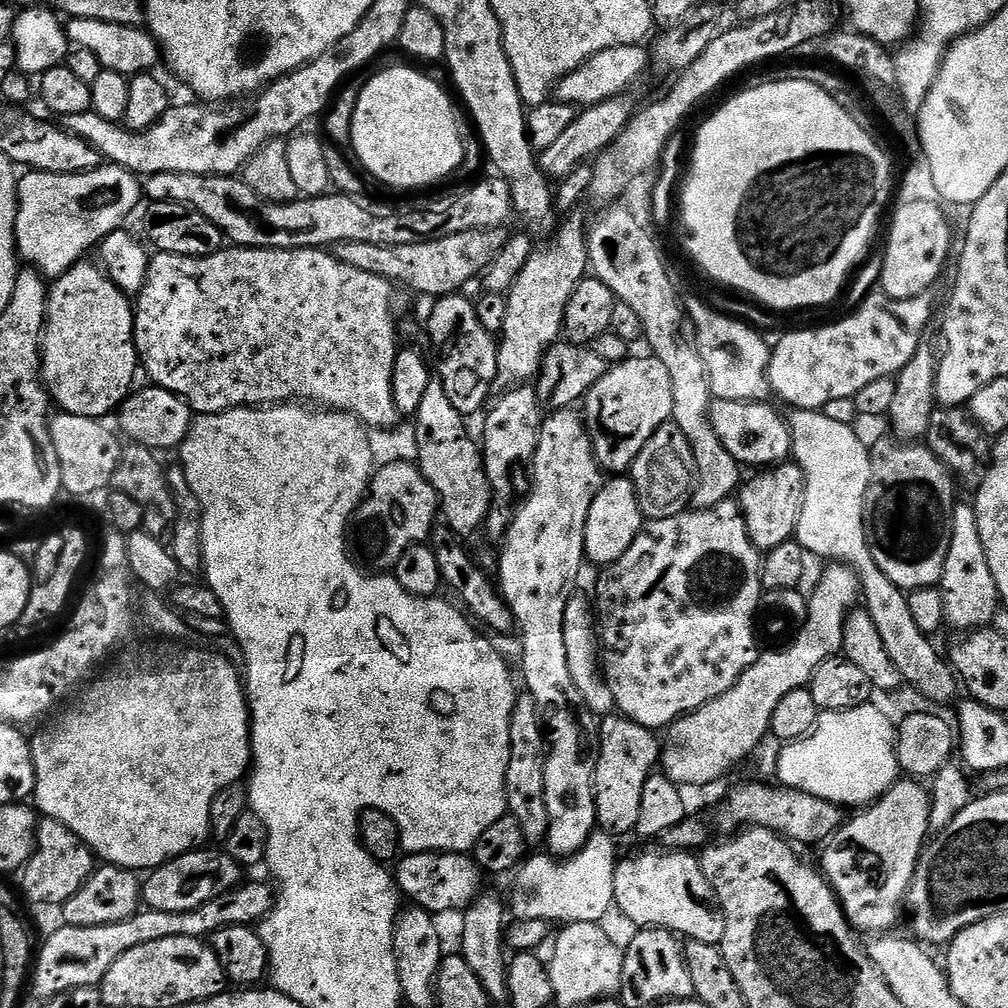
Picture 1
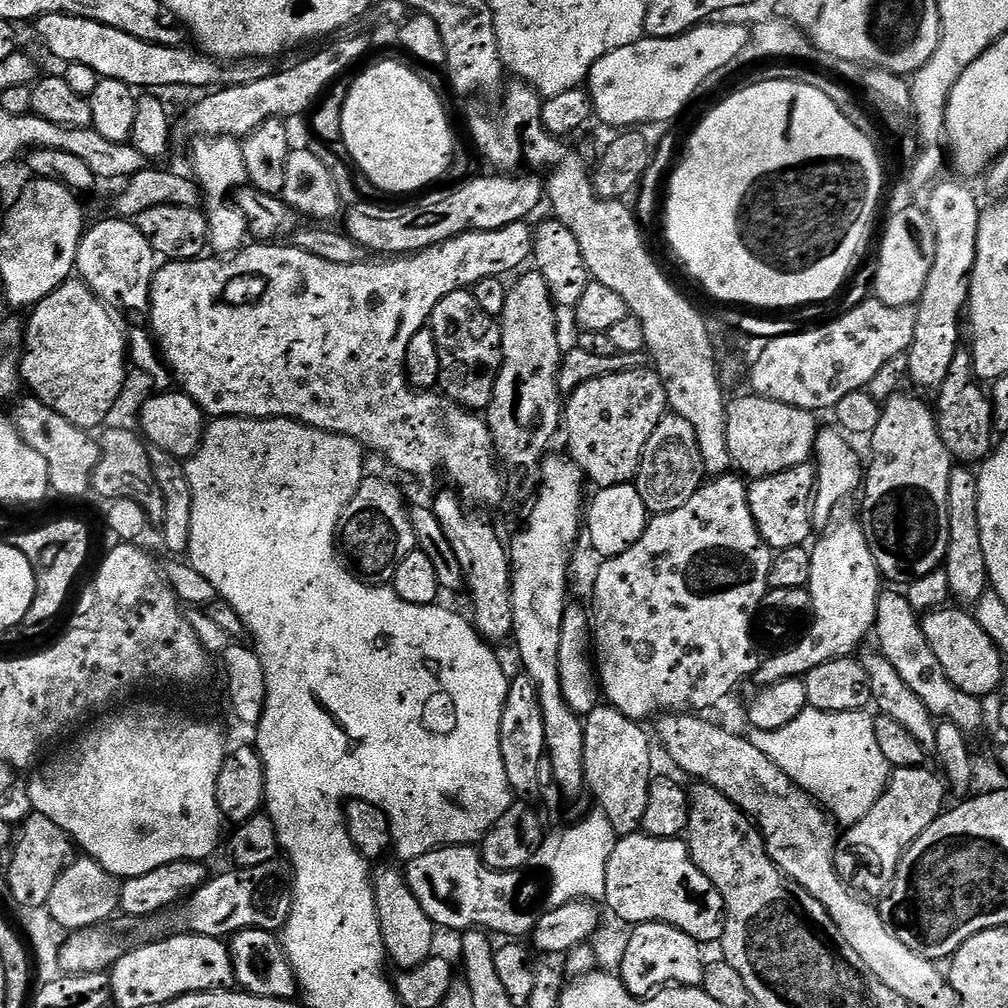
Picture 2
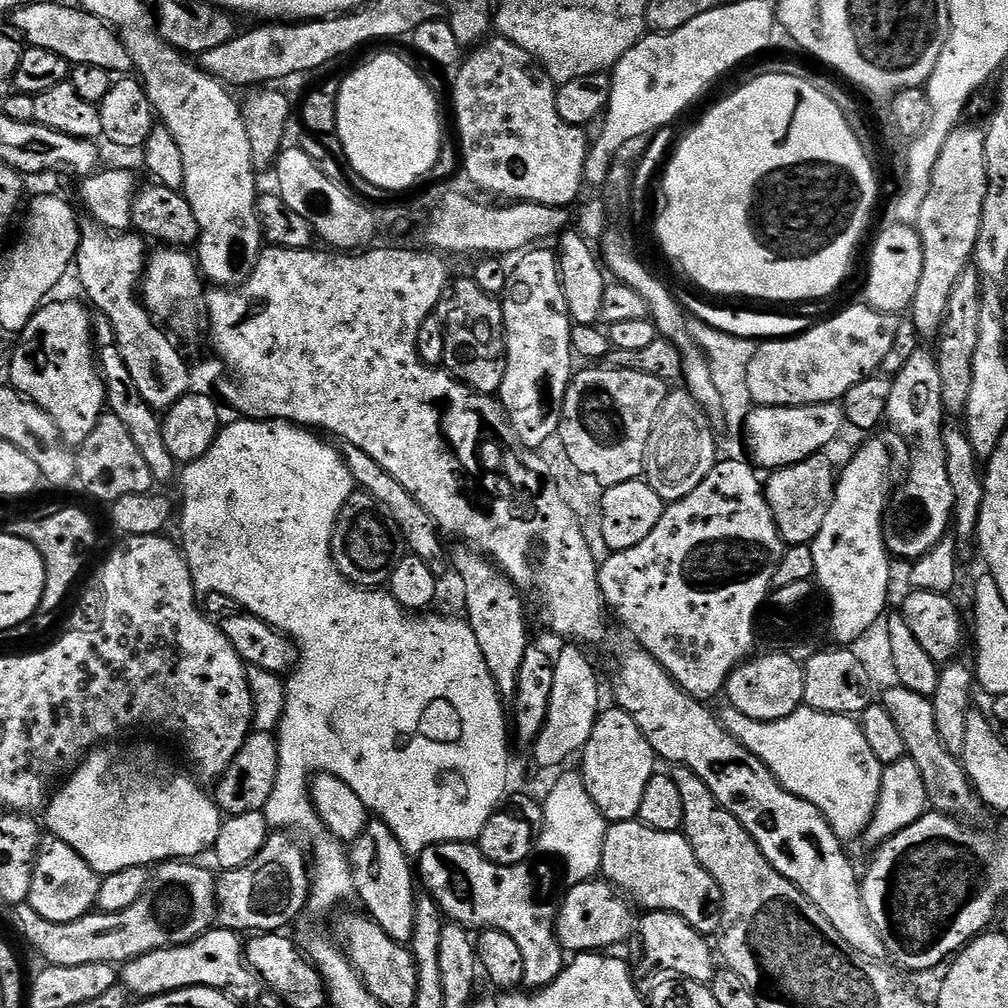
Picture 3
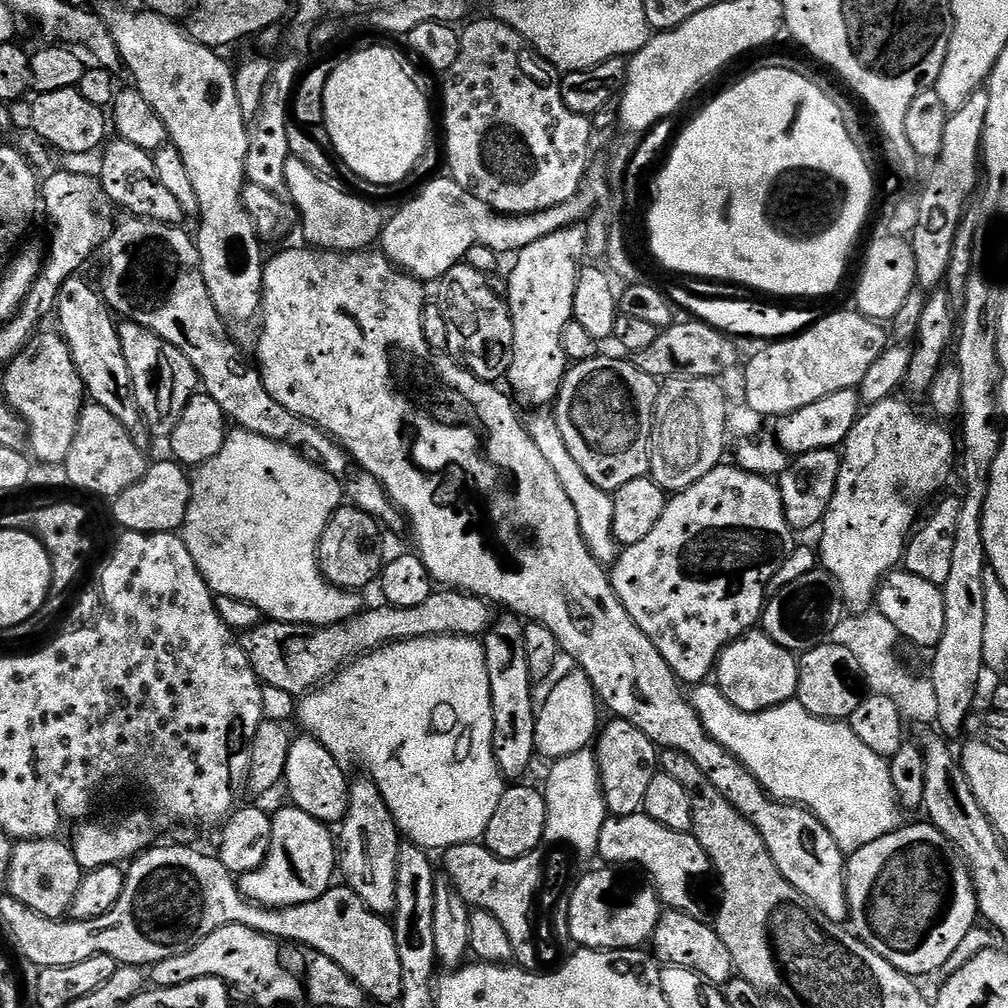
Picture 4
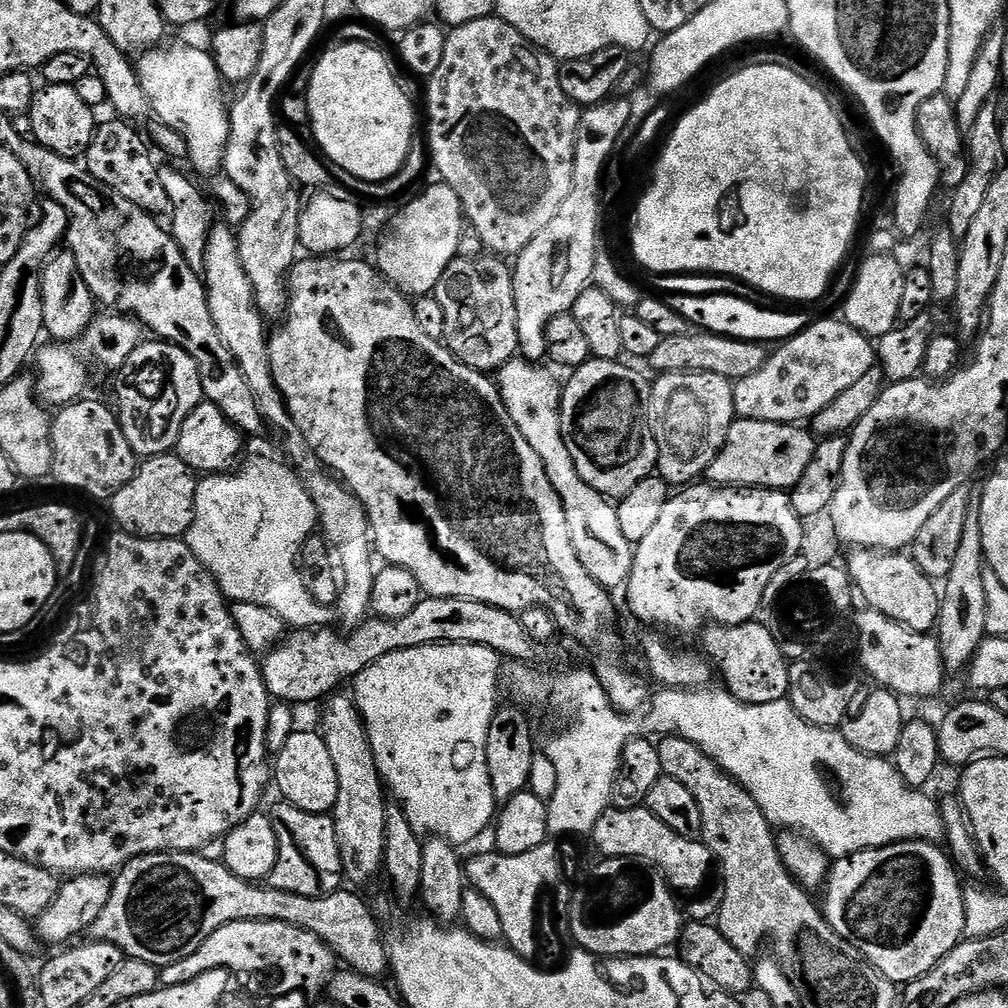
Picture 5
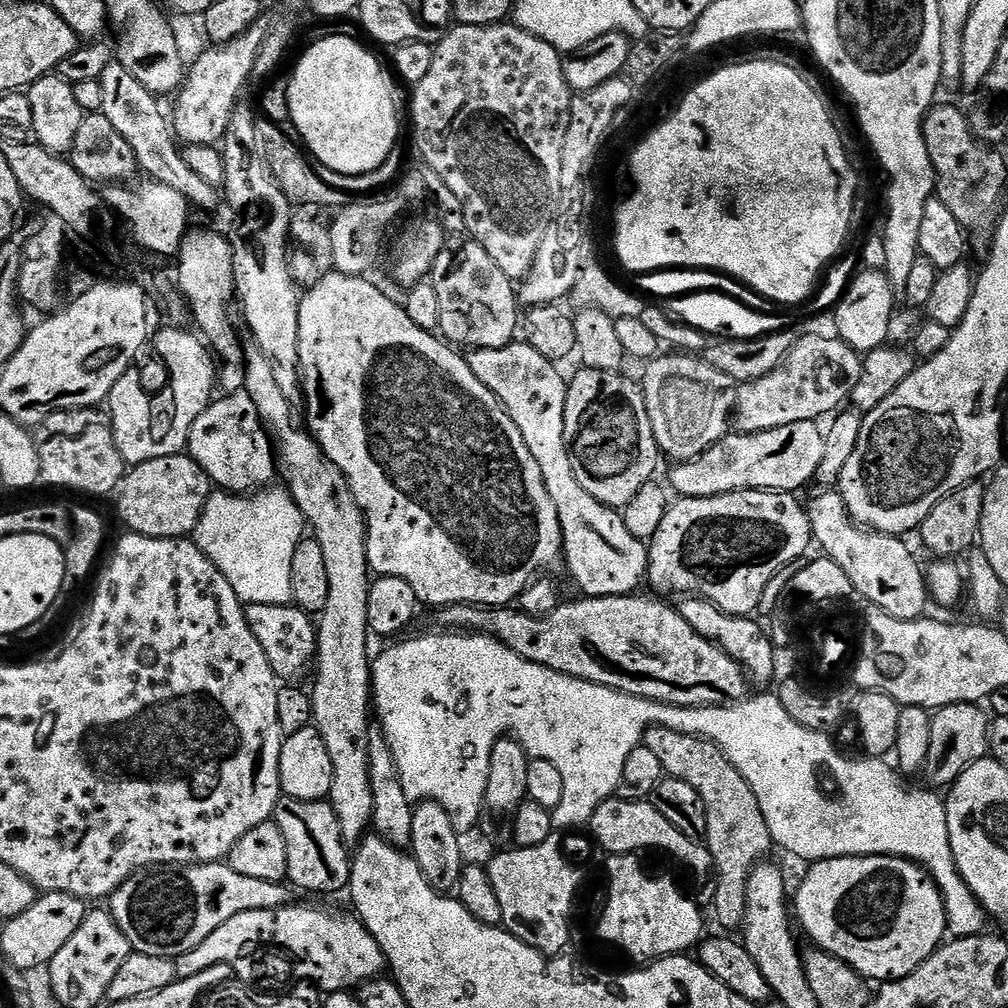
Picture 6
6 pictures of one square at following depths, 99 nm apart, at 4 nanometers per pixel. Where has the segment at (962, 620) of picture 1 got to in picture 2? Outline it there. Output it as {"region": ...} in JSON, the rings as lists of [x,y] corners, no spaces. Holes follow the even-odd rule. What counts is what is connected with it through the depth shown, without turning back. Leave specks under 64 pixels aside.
{"region":[[[968,466],[953,467],[950,474],[950,546],[942,571],[950,578],[952,595],[957,601],[977,602],[989,591],[986,554],[982,554],[982,534],[978,530],[977,473]]]}

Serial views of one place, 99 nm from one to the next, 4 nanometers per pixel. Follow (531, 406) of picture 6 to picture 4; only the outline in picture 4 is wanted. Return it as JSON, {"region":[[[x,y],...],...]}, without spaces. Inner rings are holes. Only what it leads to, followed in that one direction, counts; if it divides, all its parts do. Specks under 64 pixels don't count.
{"region":[[[540,410],[531,421],[527,421],[526,427],[530,438],[534,438],[534,446],[542,453],[542,458],[550,462],[554,474],[558,474],[558,482],[562,482],[562,490],[566,490],[566,498],[574,502],[574,514],[578,514],[578,526],[590,554],[600,564],[608,566],[615,561],[618,555],[618,545],[614,538],[614,499],[609,493],[603,492],[590,478],[586,478],[582,466],[574,462],[566,442],[562,439],[562,430],[558,430],[558,422],[555,415],[548,410]]]}

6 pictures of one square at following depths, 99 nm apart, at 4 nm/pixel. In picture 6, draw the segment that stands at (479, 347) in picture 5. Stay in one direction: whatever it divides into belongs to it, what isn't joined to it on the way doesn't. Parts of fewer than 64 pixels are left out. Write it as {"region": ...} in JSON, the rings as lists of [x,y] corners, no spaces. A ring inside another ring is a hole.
{"region":[[[467,243],[453,256],[448,250],[441,252],[430,273],[431,283],[438,290],[442,305],[440,332],[447,343],[464,350],[501,348],[513,343],[518,336],[518,325],[522,320],[522,312],[516,309],[518,288],[504,273],[502,266],[486,254],[482,245]]]}

